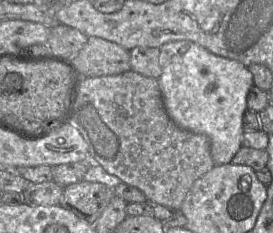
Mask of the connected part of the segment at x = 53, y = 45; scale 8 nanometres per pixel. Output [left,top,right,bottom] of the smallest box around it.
[47,23,88,58]

